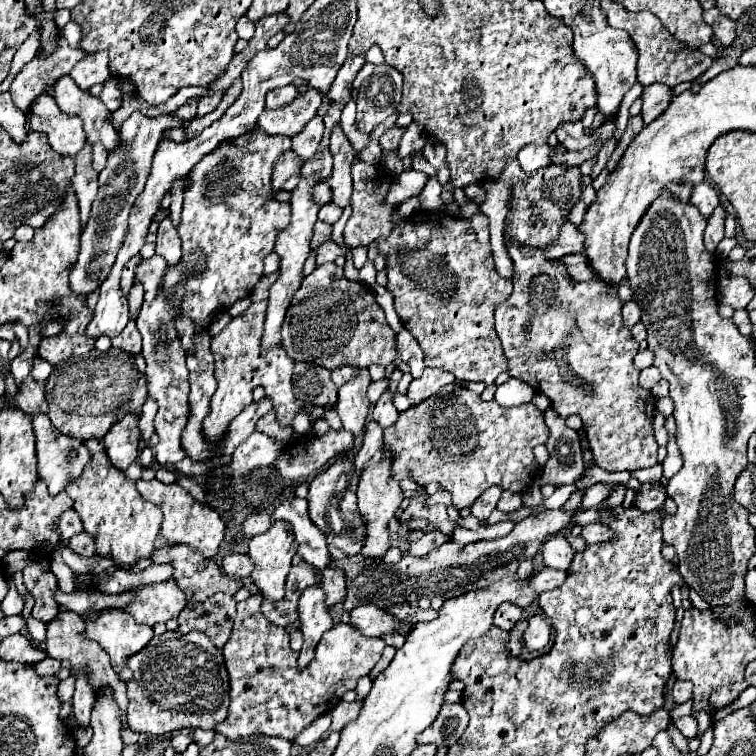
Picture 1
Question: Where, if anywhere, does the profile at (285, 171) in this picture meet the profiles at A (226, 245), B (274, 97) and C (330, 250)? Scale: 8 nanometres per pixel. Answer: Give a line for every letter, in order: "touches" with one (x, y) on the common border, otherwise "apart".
A: touches (273, 167)
B: apart
C: apart

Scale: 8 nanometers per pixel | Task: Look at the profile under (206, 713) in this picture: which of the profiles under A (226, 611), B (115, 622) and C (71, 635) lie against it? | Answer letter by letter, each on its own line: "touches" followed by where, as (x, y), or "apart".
A: touches (201, 632)
B: touches (132, 656)
C: touches (127, 696)

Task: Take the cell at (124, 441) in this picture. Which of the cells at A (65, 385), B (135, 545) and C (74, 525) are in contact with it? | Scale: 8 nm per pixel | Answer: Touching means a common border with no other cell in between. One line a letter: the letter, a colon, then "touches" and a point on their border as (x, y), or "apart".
A: touches (118, 420)
B: touches (109, 459)
C: apart

